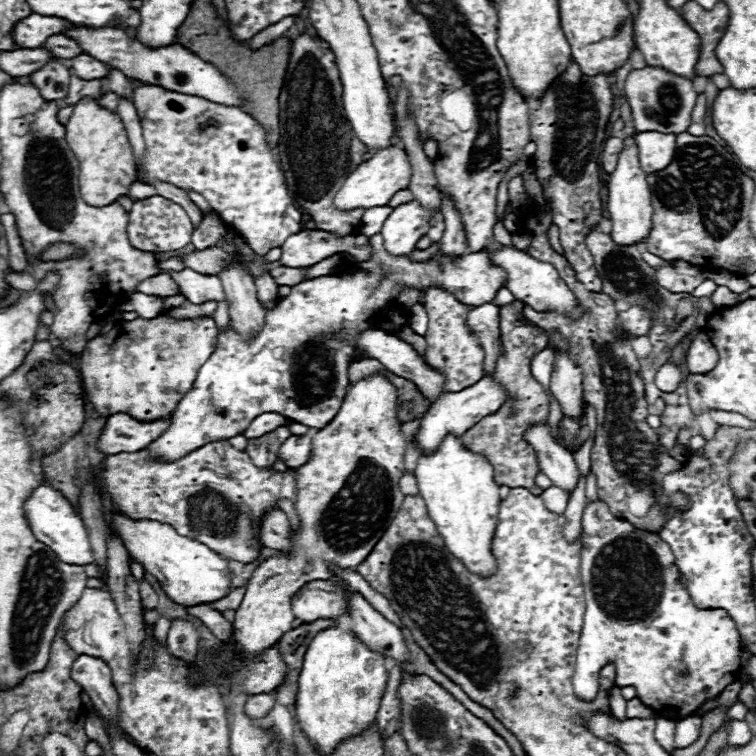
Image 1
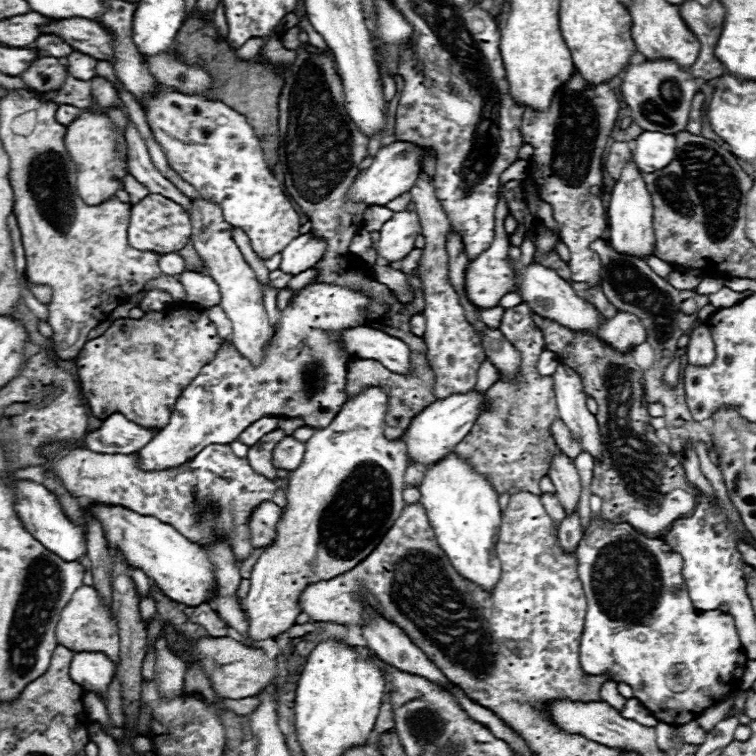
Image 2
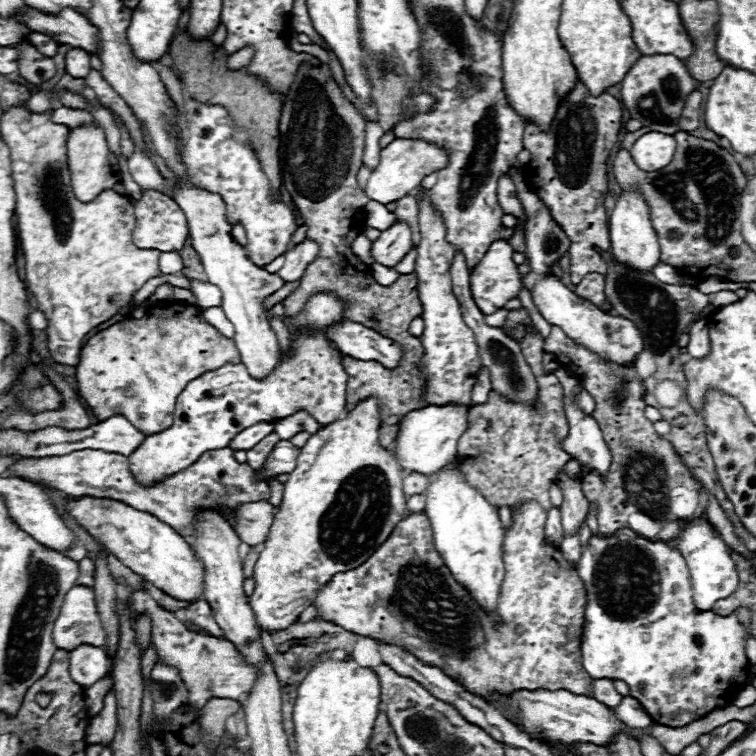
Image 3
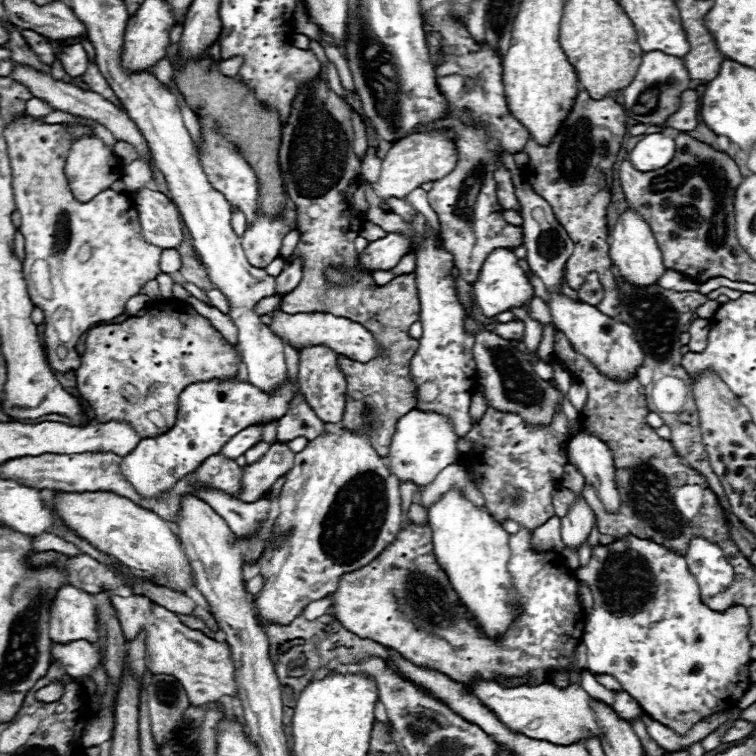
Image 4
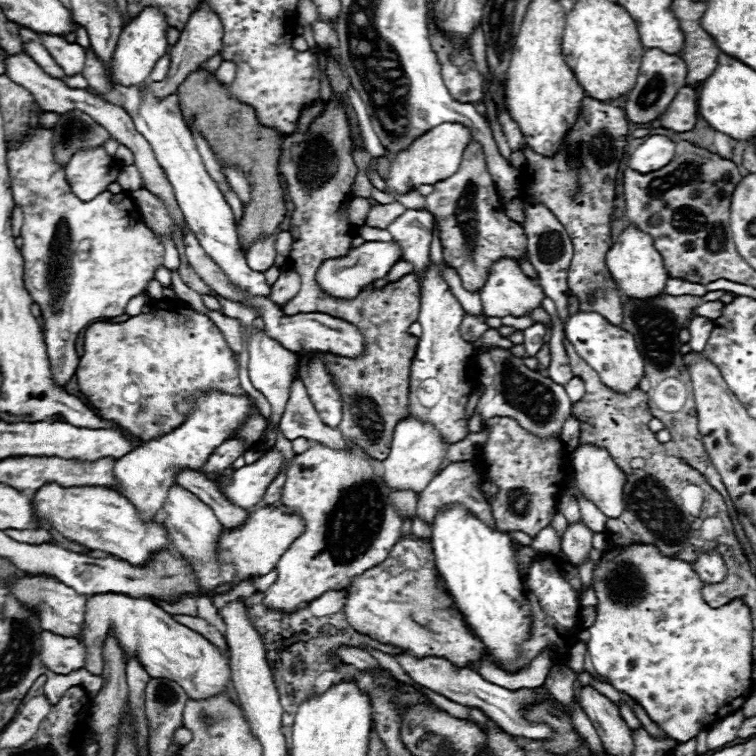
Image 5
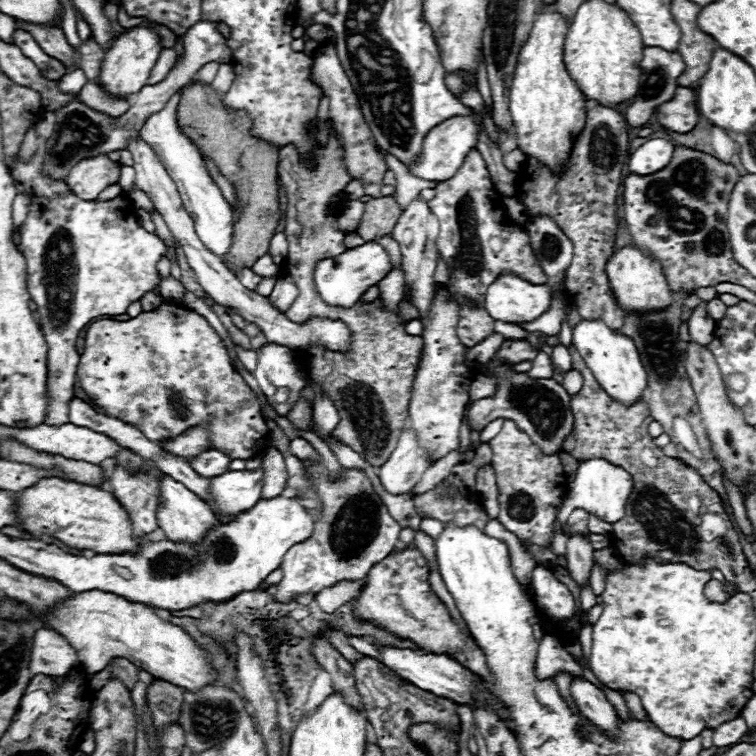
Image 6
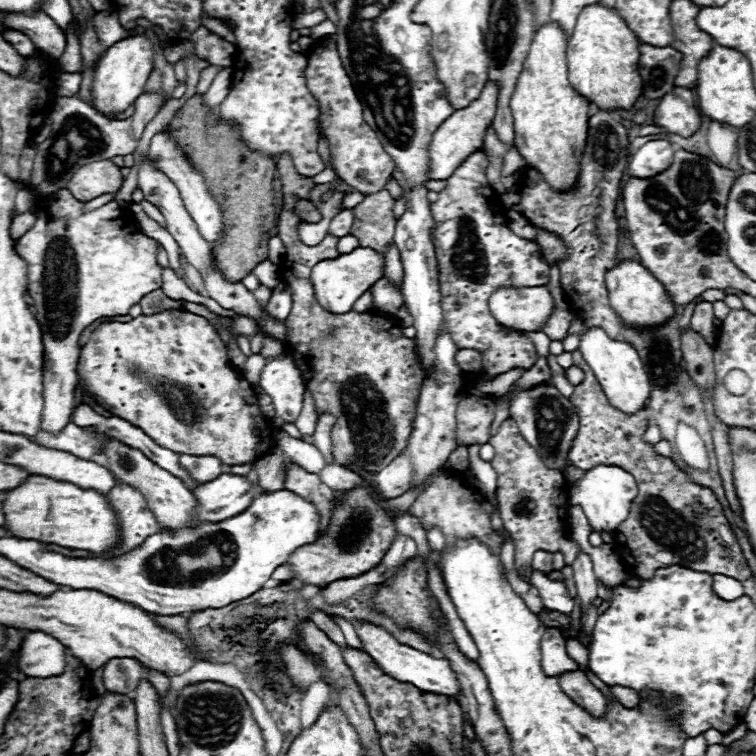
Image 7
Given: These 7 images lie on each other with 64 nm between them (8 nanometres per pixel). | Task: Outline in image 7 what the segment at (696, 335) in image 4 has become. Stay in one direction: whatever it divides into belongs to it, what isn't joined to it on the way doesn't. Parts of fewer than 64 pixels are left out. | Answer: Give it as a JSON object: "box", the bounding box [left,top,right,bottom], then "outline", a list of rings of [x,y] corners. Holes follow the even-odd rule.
{"box":[690,302,716,344],"outline":[[[698,302],[692,314],[690,328],[698,332],[708,344],[714,344],[716,340],[716,330],[714,330],[714,312],[710,302]]]}

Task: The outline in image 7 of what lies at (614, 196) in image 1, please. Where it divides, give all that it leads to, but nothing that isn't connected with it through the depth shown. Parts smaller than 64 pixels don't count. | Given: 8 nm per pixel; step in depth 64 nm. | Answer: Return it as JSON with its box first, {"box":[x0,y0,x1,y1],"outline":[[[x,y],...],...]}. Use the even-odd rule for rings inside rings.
{"box":[606,260,674,326],"outline":[[[620,260],[606,272],[606,286],[610,292],[610,304],[624,324],[656,326],[674,316],[674,302],[670,300],[664,284],[638,260]]]}

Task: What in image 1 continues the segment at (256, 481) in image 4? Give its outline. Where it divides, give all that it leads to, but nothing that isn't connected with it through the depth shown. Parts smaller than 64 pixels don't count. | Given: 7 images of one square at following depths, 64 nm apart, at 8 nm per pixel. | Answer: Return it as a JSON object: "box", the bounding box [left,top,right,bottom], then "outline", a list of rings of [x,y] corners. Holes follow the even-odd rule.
{"box":[278,432,314,468],"outline":[[[308,432],[304,436],[290,436],[278,450],[278,456],[286,462],[286,466],[290,468],[298,468],[302,464],[306,464],[306,460],[310,460],[312,456],[312,438],[314,434]]]}

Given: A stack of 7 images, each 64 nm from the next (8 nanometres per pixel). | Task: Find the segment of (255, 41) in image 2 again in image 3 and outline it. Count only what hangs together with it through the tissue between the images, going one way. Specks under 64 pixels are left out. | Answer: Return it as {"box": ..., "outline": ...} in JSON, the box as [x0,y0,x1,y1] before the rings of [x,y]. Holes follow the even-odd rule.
{"box":[228,46,254,70],"outline":[[[246,46],[246,48],[242,48],[242,50],[238,50],[238,52],[234,52],[234,54],[230,56],[228,66],[230,66],[232,70],[242,68],[242,66],[248,66],[248,64],[252,62],[252,56],[254,56],[254,48],[252,48],[252,46]]]}

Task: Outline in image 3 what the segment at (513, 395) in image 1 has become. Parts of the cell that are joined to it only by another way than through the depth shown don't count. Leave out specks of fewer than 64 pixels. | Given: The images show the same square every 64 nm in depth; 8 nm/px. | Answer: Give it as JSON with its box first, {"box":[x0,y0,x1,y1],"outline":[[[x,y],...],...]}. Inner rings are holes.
{"box":[456,308,570,510],"outline":[[[526,308],[510,310],[504,322],[504,332],[524,326],[526,334],[518,342],[530,370],[538,380],[538,404],[530,408],[504,396],[490,392],[486,404],[474,406],[470,410],[470,426],[458,442],[456,460],[460,468],[468,474],[472,486],[480,488],[482,494],[498,508],[502,504],[514,506],[520,500],[536,500],[544,510],[550,508],[548,484],[556,478],[558,470],[570,460],[570,454],[564,452],[562,442],[568,436],[568,420],[562,410],[562,388],[554,374],[542,374],[542,354],[544,340],[540,334],[532,334],[530,316]]]}

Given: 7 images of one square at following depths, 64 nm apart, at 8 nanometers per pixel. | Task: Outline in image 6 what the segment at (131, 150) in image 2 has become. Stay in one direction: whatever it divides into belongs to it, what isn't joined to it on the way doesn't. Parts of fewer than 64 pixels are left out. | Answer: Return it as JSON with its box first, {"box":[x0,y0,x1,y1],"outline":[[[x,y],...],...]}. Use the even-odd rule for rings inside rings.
{"box":[120,166,136,190],"outline":[[[121,166],[120,168],[120,186],[124,188],[124,190],[134,190],[134,182],[136,182],[136,172],[134,172],[134,168],[132,166]]]}

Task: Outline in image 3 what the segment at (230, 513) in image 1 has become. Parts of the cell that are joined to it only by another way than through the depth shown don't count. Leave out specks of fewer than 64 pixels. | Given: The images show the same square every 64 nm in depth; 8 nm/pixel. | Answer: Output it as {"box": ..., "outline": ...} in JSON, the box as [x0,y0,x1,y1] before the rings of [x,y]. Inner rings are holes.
{"box":[12,448,270,536],"outline":[[[230,448],[204,452],[194,464],[190,464],[190,468],[176,472],[174,476],[166,476],[166,480],[152,486],[144,486],[132,476],[126,456],[108,454],[102,450],[78,450],[64,456],[26,458],[16,462],[12,470],[16,470],[24,480],[32,480],[42,486],[54,486],[72,498],[94,496],[130,504],[140,512],[150,512],[182,536],[194,534],[192,522],[198,508],[210,508],[226,520],[224,510],[238,510],[242,504],[270,498],[270,486],[264,480],[256,480],[254,470],[246,462],[240,464]]]}

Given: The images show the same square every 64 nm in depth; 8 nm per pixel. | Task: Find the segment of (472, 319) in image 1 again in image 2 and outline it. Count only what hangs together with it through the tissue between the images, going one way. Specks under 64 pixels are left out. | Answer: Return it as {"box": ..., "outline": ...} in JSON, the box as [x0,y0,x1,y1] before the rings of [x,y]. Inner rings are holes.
{"box":[476,306,504,390],"outline":[[[494,306],[494,308],[480,308],[480,320],[488,326],[488,328],[498,328],[500,320],[502,320],[504,308],[502,306]],[[484,360],[482,368],[478,370],[476,388],[478,390],[488,390],[494,382],[496,382],[496,368],[494,368],[494,364],[490,364],[490,360]]]}

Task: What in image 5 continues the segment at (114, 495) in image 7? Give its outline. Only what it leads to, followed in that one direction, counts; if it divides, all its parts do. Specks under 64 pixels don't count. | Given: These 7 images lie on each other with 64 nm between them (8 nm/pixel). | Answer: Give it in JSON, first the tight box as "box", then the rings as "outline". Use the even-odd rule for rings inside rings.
{"box":[114,392,250,520],"outline":[[[196,392],[194,394],[194,408],[188,418],[170,434],[164,434],[156,440],[142,442],[132,452],[116,460],[114,474],[122,484],[120,494],[130,498],[130,502],[140,510],[144,520],[156,516],[166,500],[166,492],[172,484],[176,484],[178,468],[202,468],[210,458],[210,452],[218,448],[226,438],[230,438],[250,416],[250,396],[232,396],[224,392]]]}

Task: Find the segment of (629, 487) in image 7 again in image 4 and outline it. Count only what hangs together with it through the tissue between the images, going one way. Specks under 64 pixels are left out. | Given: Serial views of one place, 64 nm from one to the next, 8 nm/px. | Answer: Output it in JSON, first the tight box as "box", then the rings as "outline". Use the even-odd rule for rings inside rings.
{"box":[566,424,620,510],"outline":[[[580,424],[580,430],[572,434],[566,444],[566,454],[568,462],[578,466],[586,482],[594,484],[606,510],[618,510],[620,496],[614,484],[614,462],[610,448]]]}

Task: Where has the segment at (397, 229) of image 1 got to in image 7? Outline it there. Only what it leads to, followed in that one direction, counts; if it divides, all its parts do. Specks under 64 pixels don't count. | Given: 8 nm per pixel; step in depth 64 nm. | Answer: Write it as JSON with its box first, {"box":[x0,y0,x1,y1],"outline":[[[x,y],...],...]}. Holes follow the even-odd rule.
{"box":[312,248,386,314],"outline":[[[356,248],[348,254],[340,254],[334,260],[322,260],[312,268],[312,286],[314,286],[316,300],[328,312],[344,314],[352,310],[354,302],[384,276],[384,270],[386,270],[384,258],[372,248]]]}

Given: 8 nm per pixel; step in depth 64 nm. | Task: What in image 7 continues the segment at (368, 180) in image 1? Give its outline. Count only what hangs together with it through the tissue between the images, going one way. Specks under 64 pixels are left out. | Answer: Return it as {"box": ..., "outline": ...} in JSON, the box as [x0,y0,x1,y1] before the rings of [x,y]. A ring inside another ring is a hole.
{"box":[428,80,498,180],"outline":[[[488,80],[488,84],[484,86],[482,94],[478,100],[474,100],[470,106],[456,110],[450,118],[446,118],[442,122],[442,126],[434,132],[432,140],[430,140],[430,168],[428,168],[428,176],[432,180],[446,180],[454,174],[454,170],[476,150],[480,150],[480,146],[484,144],[484,136],[486,136],[486,128],[492,124],[494,114],[496,114],[496,98],[498,98],[498,88],[494,82]]]}

